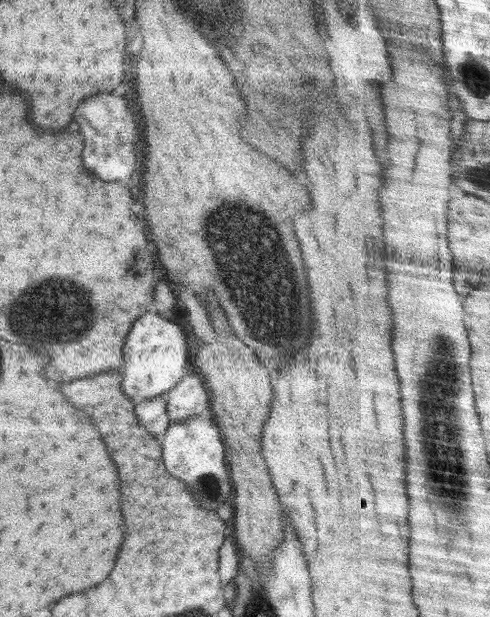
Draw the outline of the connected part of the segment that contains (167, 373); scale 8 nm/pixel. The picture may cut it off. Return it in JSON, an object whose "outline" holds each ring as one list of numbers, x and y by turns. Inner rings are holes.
{"outline":[[150,309,133,322,122,348,124,367,120,372,123,377,124,393,136,406,143,400,165,396,188,374,188,342,184,329]]}

